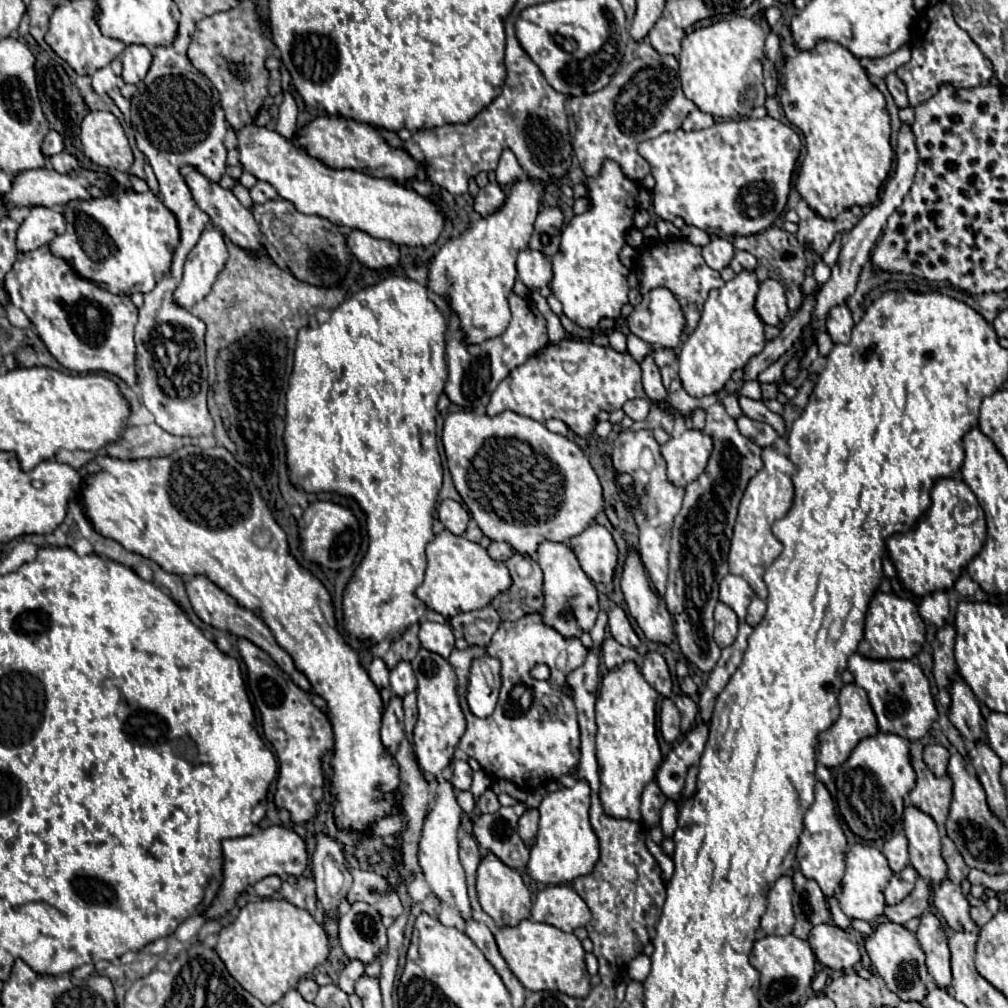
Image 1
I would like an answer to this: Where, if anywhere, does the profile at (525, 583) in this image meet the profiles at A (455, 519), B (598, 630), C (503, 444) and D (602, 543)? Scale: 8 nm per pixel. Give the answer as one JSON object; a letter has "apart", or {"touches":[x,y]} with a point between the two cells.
{"A":"apart","B":"apart","C":{"touches":[524,553]},"D":"apart"}

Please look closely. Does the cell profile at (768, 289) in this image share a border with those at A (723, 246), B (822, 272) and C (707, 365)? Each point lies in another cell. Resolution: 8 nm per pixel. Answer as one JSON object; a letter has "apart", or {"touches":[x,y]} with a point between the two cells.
{"A":"apart","B":"apart","C":{"touches":[755,306]}}

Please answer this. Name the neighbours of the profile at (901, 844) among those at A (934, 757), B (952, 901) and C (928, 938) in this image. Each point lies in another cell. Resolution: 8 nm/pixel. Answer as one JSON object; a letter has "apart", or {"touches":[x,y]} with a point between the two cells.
{"A":"apart","B":"apart","C":"apart"}

